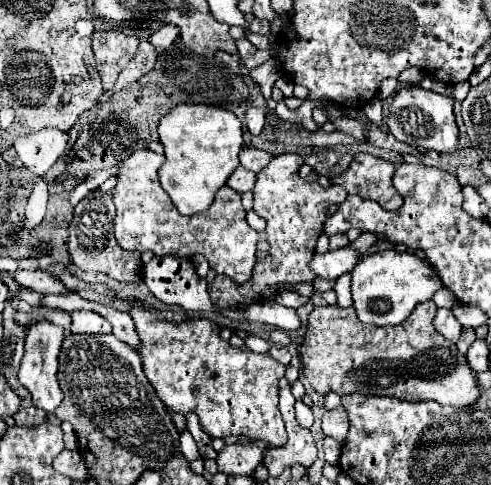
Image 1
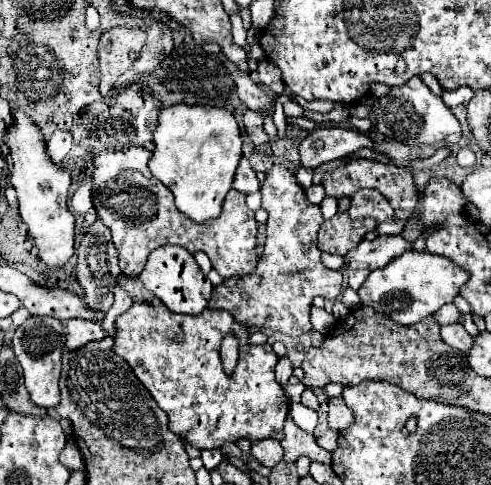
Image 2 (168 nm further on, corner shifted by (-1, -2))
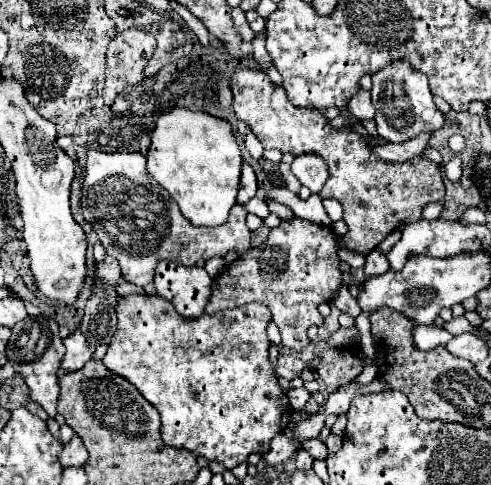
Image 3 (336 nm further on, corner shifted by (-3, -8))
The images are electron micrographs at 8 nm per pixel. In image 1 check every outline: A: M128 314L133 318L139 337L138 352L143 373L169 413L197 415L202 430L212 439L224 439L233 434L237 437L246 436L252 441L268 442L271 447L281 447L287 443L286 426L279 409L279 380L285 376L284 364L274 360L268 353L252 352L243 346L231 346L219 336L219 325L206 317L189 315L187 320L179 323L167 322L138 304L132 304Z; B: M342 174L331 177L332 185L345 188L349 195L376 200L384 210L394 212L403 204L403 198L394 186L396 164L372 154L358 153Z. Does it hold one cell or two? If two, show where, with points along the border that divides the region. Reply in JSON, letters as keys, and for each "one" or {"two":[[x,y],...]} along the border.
{"A":"one","B":"one"}

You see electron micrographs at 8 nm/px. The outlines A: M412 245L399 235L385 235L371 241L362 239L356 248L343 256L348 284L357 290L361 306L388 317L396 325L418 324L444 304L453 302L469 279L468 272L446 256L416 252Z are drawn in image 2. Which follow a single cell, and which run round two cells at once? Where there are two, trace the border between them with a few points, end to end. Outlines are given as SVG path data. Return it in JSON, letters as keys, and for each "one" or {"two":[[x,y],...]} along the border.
{"A":{"two":[[412,249],[403,251],[386,265],[373,269],[363,279],[357,291]]}}

